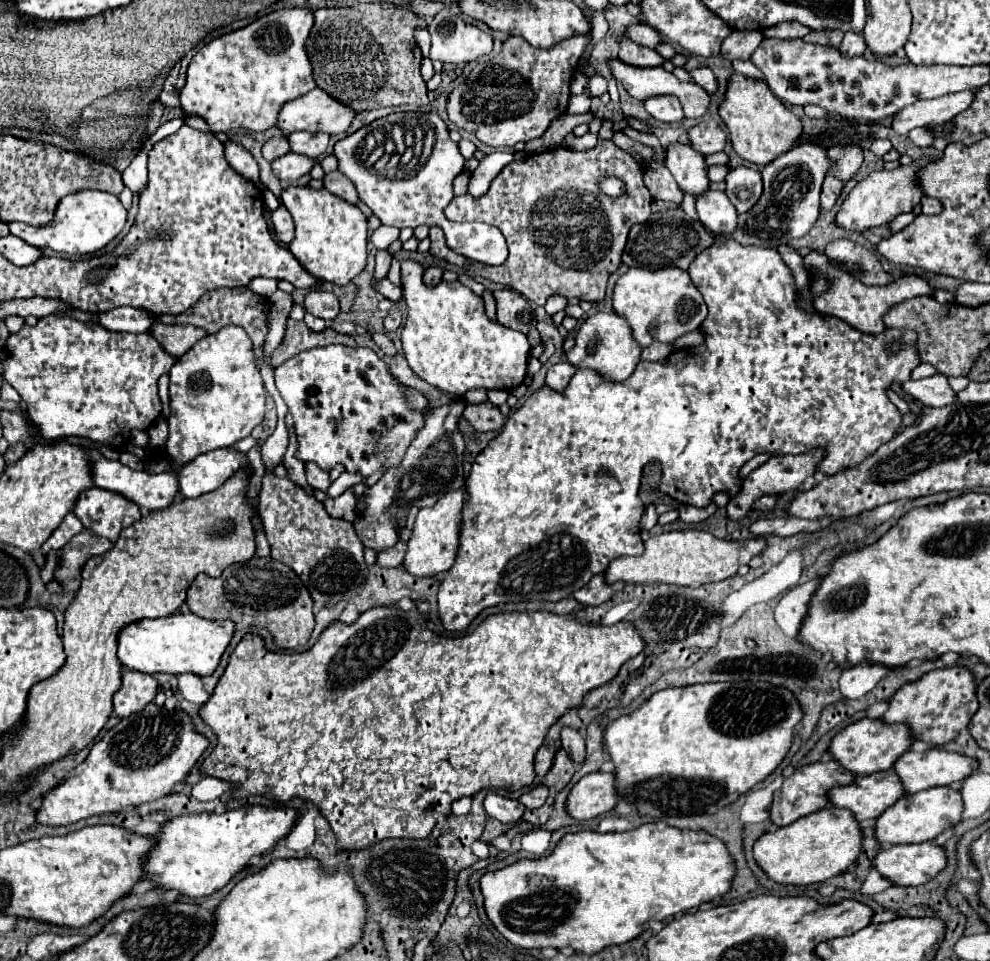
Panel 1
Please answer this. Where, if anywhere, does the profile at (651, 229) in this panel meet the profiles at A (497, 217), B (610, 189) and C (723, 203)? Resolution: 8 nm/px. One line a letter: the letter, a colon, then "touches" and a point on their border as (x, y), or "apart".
A: touches (628, 233)
B: apart
C: touches (705, 226)

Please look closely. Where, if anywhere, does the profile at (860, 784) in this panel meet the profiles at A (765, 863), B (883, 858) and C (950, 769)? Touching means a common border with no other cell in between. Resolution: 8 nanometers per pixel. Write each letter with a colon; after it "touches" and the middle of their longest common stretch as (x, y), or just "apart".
A: touches (846, 810)
B: apart
C: touches (899, 780)

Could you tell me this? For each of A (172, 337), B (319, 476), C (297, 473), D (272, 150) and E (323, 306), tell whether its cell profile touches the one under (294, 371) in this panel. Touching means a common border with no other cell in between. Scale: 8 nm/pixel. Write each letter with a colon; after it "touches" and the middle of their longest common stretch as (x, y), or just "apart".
A: apart
B: touches (318, 464)
C: touches (297, 446)
D: apart
E: apart

